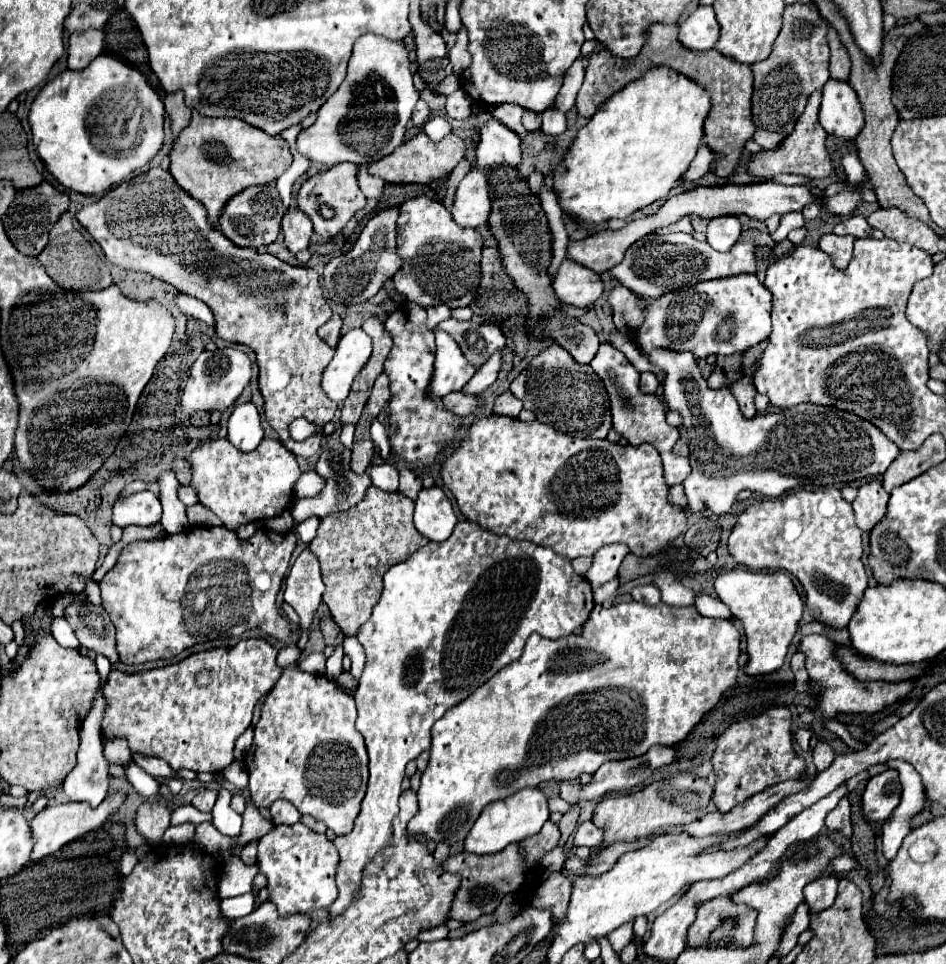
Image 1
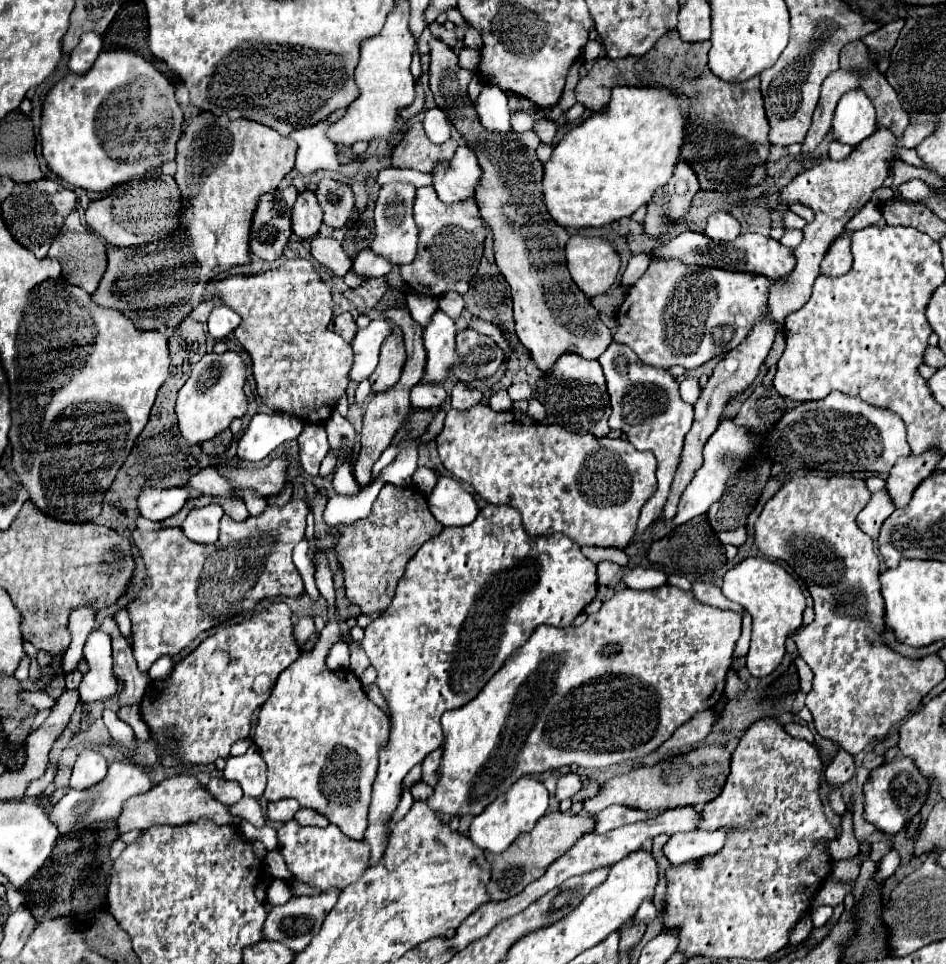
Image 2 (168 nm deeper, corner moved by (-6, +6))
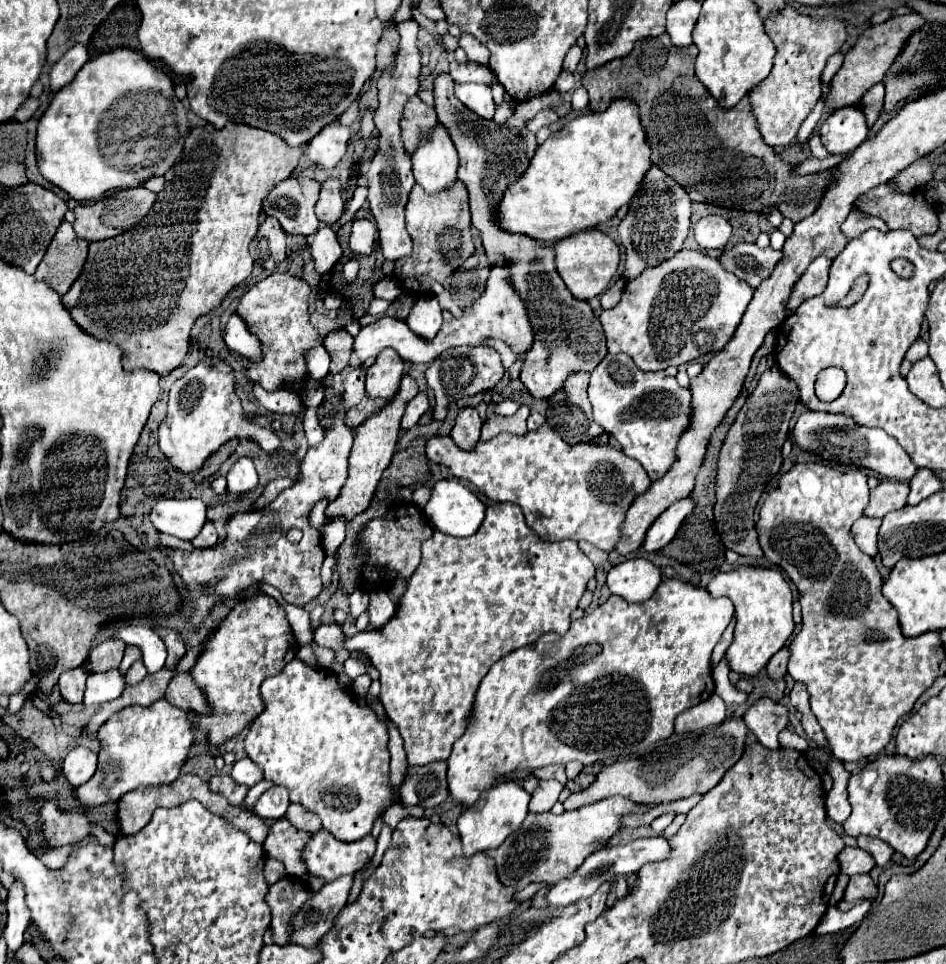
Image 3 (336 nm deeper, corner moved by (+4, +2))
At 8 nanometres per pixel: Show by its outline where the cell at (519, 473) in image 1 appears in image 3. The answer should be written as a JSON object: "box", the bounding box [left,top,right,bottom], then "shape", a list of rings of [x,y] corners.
{"box":[426,425,650,553],"shape":[[[548,425],[540,427],[538,431],[528,431],[526,435],[500,433],[490,441],[478,441],[470,451],[460,449],[450,437],[434,435],[426,441],[426,457],[432,463],[444,465],[454,477],[474,485],[488,499],[520,505],[528,527],[540,539],[588,541],[606,553],[612,553],[616,549],[616,543],[620,541],[622,535],[624,517],[632,501],[650,487],[650,479],[644,467],[636,459],[626,457],[620,449],[594,441],[570,445],[562,441],[552,429],[548,429]]]}

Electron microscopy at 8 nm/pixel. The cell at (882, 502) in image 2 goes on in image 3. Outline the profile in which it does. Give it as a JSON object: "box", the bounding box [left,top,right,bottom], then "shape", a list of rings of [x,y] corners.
{"box":[852,515,882,557],"shape":[[[864,515],[852,525],[852,537],[854,537],[856,545],[870,557],[874,557],[878,553],[876,533],[878,533],[880,523],[882,523],[882,519],[874,519],[874,517]]]}

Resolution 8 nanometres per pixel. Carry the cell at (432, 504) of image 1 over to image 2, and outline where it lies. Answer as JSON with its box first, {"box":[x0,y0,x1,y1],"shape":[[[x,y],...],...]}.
{"box":[428,477,478,527],"shape":[[[440,477],[430,499],[428,499],[432,515],[444,527],[464,527],[470,525],[478,517],[476,499],[462,489],[462,485],[452,477]]]}

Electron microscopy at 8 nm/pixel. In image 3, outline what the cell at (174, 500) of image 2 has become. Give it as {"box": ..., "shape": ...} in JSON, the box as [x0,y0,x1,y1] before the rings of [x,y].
{"box":[148,499,206,541],"shape":[[[160,499],[148,519],[160,533],[190,541],[206,523],[206,505],[200,499]]]}

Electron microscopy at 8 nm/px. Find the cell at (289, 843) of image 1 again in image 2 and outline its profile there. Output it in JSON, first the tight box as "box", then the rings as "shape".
{"box":[278,821,370,891],"shape":[[[288,821],[278,831],[278,849],[298,881],[320,887],[322,891],[328,891],[332,887],[344,889],[350,883],[358,881],[358,877],[368,869],[366,863],[370,861],[370,847],[366,847],[366,841],[354,841],[342,835],[342,831],[338,831],[334,825],[320,829],[300,827],[296,821]]]}

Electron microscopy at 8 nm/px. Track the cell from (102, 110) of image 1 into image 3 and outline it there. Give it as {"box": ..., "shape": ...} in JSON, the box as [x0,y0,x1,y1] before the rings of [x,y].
{"box":[36,49,188,201],"shape":[[[114,49],[88,61],[74,81],[54,93],[52,103],[38,119],[36,159],[40,173],[76,201],[96,201],[104,191],[118,187],[138,187],[150,177],[164,175],[182,151],[188,133],[188,117],[174,95],[170,77],[154,67],[142,53]]]}

